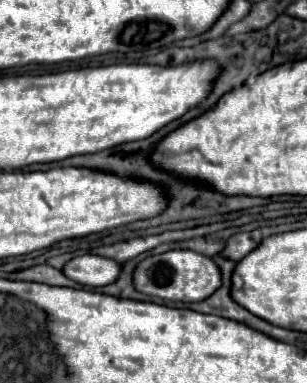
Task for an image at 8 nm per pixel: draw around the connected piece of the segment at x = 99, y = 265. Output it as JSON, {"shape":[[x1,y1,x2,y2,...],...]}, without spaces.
{"shape":[[85,254,85,256,77,256,71,262,67,262,63,272,71,280,75,280,83,286,99,288,99,286,113,284,119,278,121,264,117,260,111,260,111,258]]}

